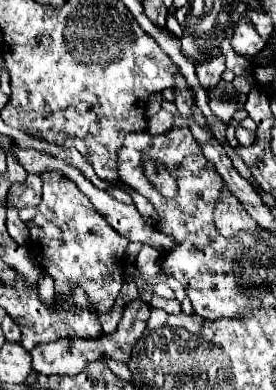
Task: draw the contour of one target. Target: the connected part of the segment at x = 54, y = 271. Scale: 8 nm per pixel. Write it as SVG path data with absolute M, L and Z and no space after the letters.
M56 170L42 172L42 202L36 210L36 216L26 226L34 254L40 266L54 278L56 292L66 294L66 290L82 286L94 308L100 314L108 312L124 284L124 252L128 240L94 210L70 178Z

